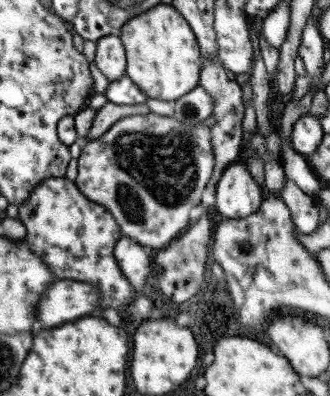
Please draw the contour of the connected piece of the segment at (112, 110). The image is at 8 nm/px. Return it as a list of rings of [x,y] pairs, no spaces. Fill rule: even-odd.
[[[111,101],[106,103],[93,113],[92,124],[85,134],[85,141],[99,138],[114,122],[124,116],[132,114],[147,114],[149,109],[145,103],[134,105],[115,104]]]

